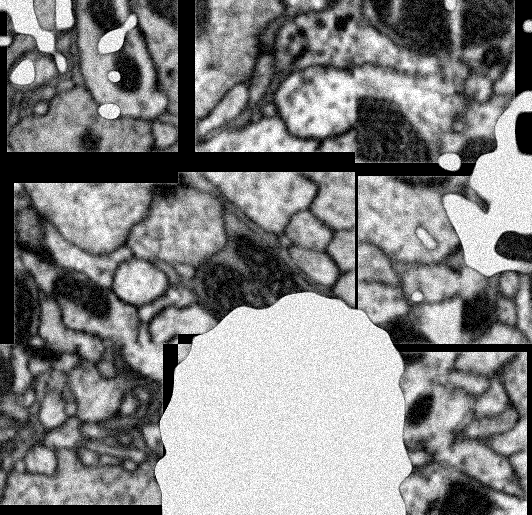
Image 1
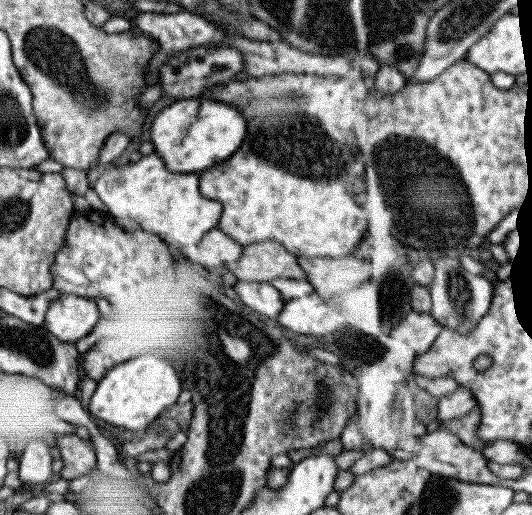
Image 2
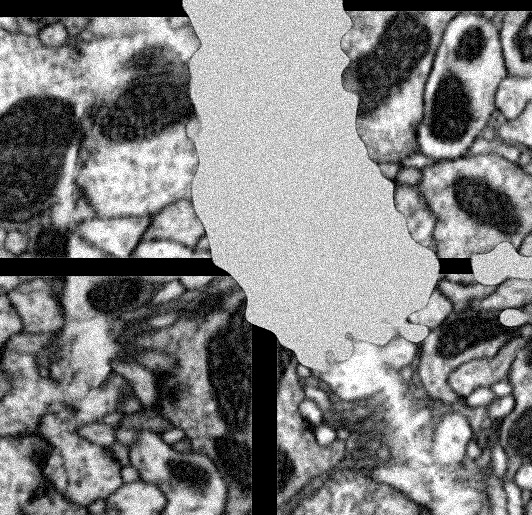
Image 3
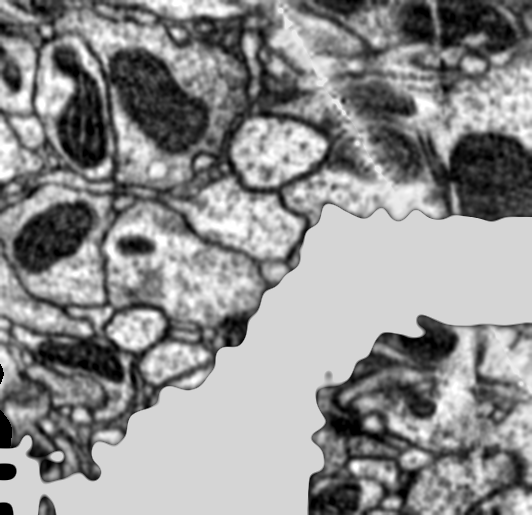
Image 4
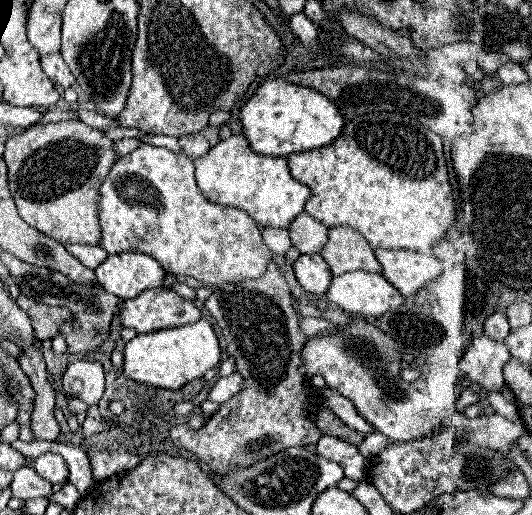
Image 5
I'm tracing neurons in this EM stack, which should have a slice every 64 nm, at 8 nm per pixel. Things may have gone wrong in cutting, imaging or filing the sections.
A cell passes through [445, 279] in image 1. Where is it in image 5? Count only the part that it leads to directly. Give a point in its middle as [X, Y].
[409, 271]

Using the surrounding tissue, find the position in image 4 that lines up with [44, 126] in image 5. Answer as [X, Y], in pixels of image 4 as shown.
[30, 196]

